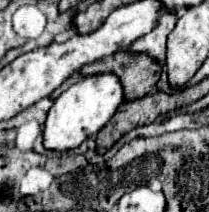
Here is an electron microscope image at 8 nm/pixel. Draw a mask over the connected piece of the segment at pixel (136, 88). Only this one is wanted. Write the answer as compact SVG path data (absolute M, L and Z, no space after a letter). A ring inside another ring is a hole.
M116 52L112 56L100 58L92 64L86 64L80 74L94 76L94 74L116 74L120 84L124 86L124 100L138 100L146 96L160 78L160 64L148 58L146 54L132 54L132 52Z

